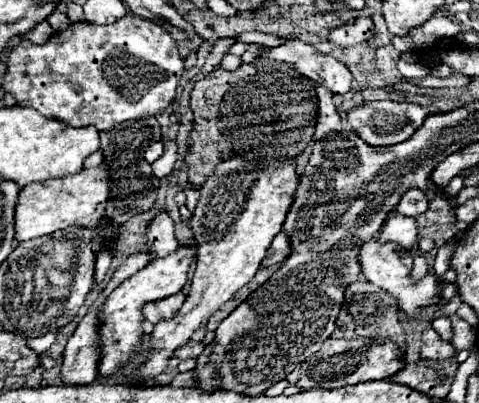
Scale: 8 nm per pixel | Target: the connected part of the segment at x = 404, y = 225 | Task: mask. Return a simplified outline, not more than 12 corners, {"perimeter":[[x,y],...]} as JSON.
{"perimeter":[[390,211],[380,243],[398,243],[410,251],[418,241],[418,223]]}

